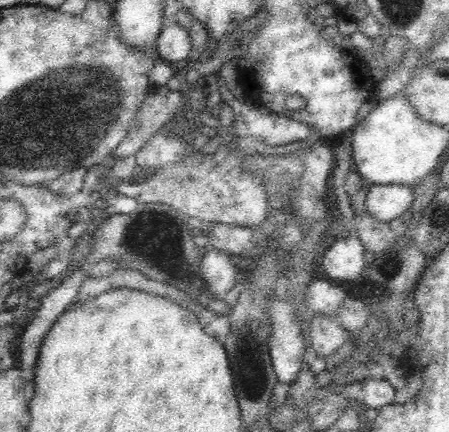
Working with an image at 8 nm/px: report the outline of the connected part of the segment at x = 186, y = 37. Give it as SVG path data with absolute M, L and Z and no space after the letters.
M178 23L163 25L153 51L157 59L178 66L181 60L186 60L194 52L189 31Z

